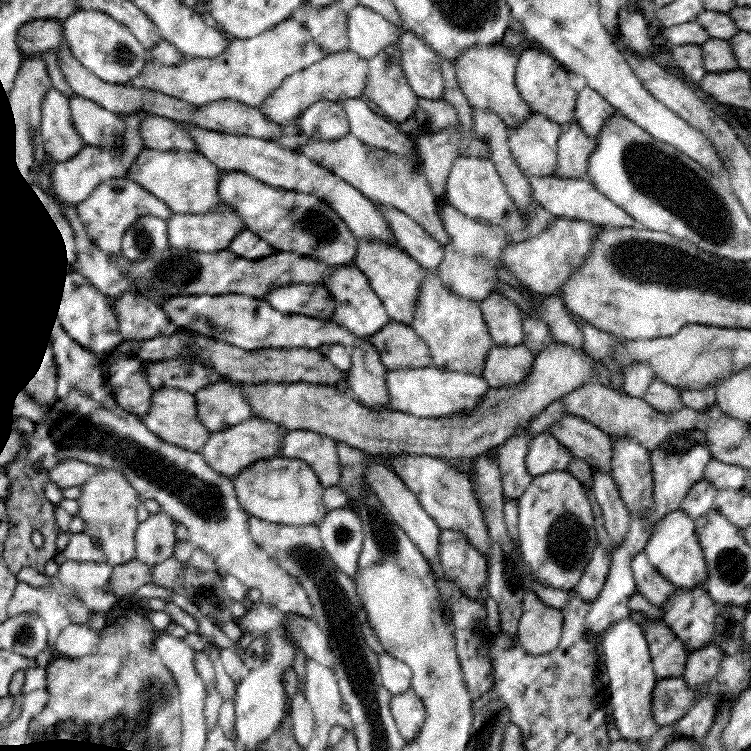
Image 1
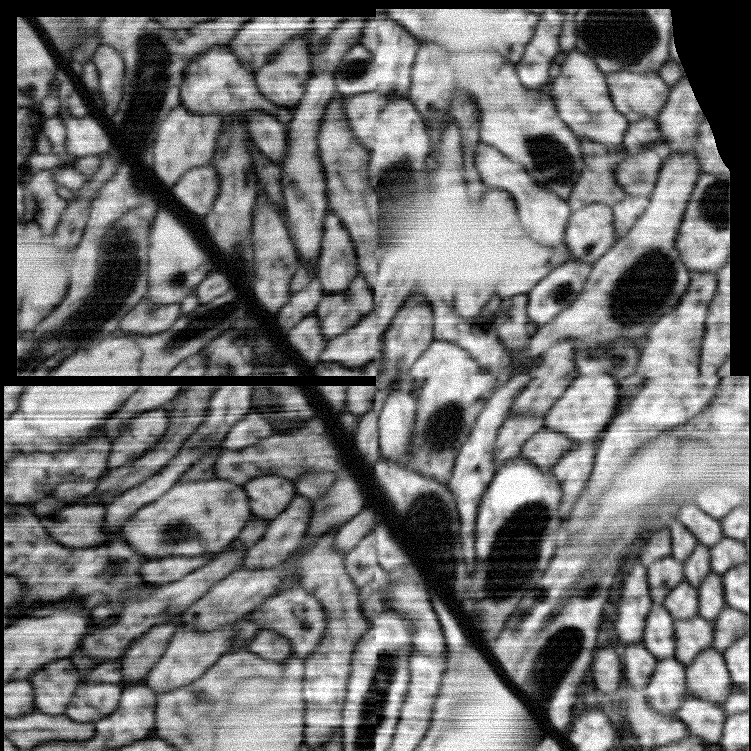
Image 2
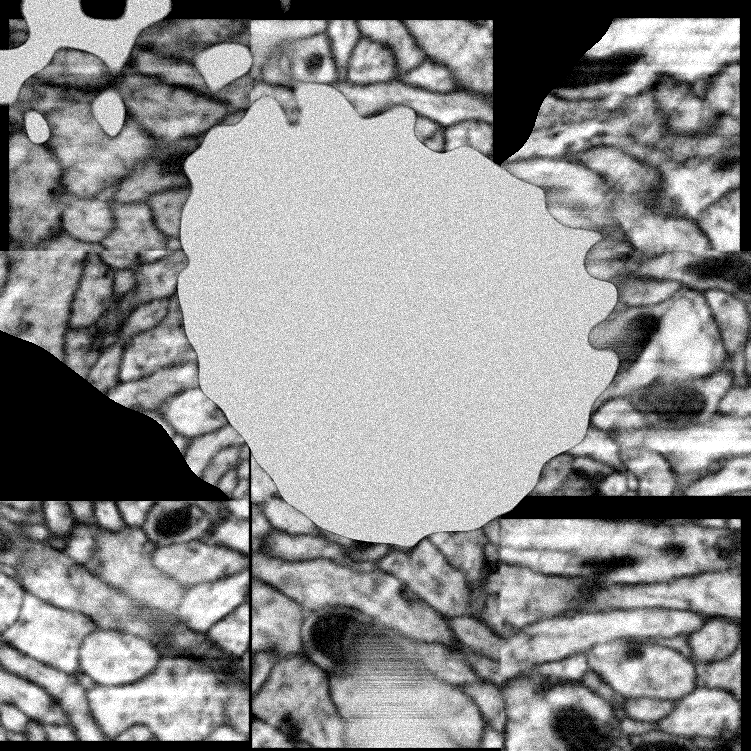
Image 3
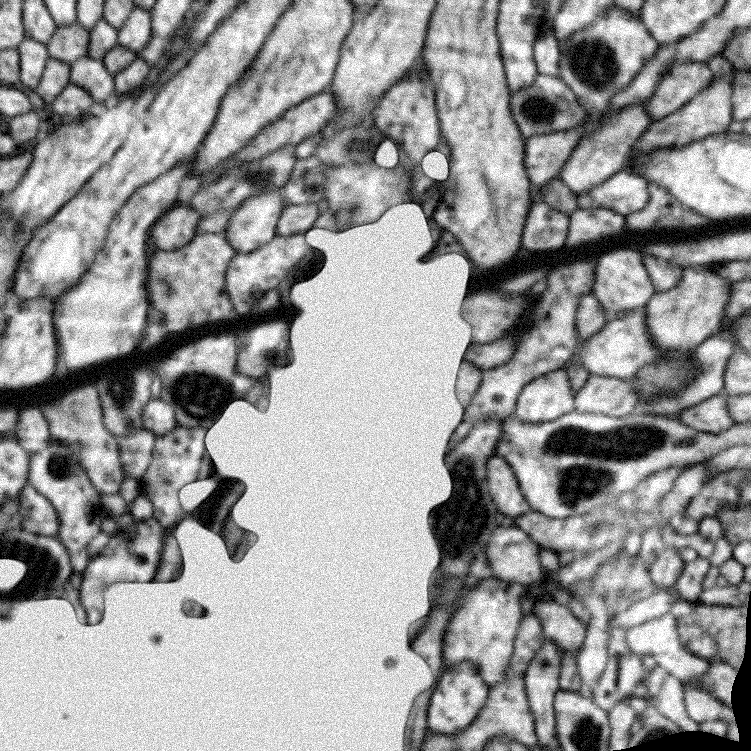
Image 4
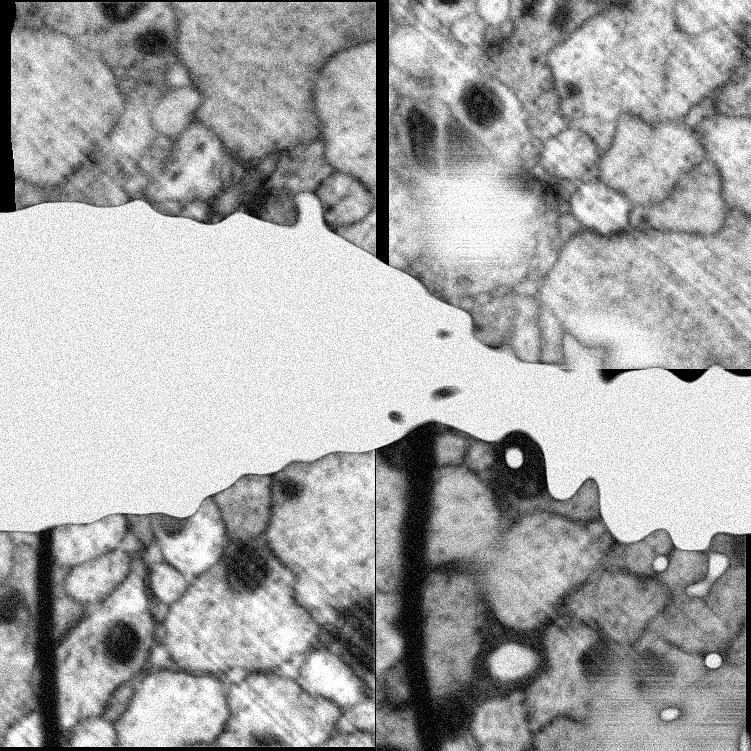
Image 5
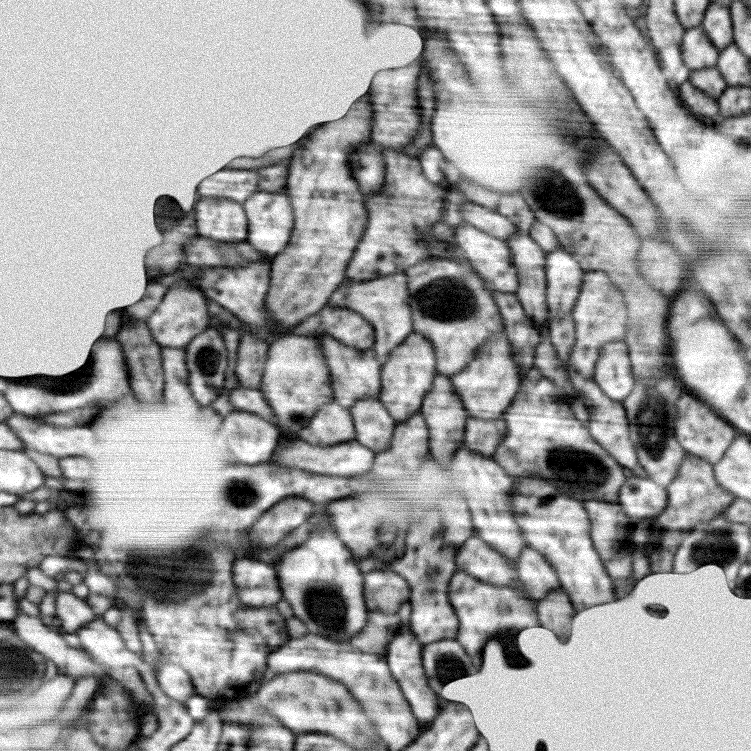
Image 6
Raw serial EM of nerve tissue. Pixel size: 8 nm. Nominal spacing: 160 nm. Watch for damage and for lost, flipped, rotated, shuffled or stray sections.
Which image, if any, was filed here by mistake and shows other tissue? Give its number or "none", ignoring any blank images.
5

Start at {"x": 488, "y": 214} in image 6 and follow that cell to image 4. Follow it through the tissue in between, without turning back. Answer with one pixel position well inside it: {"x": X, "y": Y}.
{"x": 296, "y": 219}

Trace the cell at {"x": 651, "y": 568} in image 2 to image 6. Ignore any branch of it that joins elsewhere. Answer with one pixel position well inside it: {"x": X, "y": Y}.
{"x": 700, "y": 51}

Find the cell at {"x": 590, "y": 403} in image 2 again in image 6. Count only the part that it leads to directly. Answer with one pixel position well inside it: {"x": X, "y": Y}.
{"x": 600, "y": 317}

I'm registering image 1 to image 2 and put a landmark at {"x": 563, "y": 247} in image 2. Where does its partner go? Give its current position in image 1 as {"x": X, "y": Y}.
{"x": 387, "y": 60}

